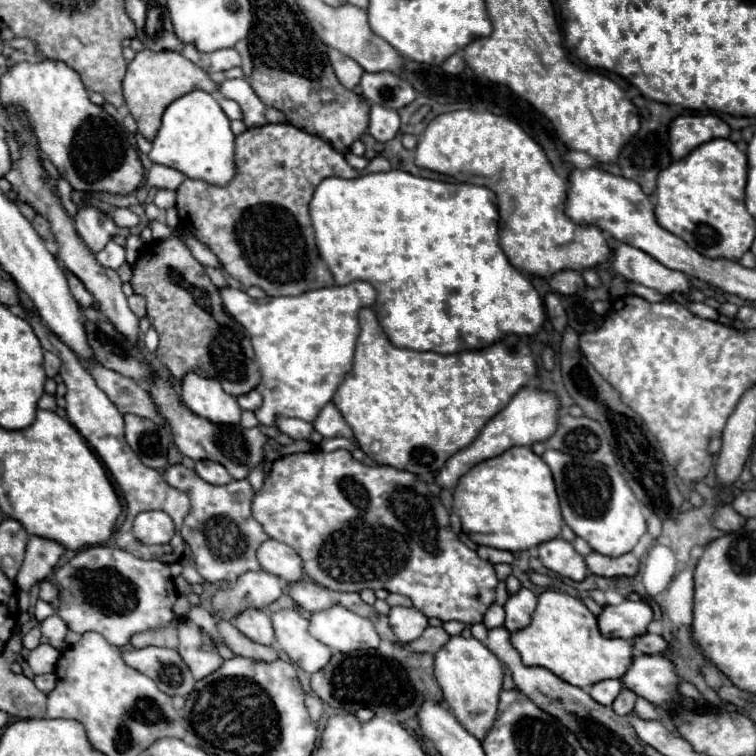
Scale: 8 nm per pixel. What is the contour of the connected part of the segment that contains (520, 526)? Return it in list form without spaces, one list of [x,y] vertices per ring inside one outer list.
[[[511,447],[503,455],[487,459],[465,473],[453,491],[453,513],[459,515],[463,533],[477,545],[511,553],[555,539],[563,527],[551,471],[531,447]]]

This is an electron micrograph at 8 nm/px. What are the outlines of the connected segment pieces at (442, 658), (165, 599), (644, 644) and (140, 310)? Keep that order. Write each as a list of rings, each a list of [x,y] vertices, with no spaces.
[[[451,637],[437,653],[435,653],[435,677],[443,691],[445,703],[451,707],[457,721],[479,741],[485,739],[491,729],[497,713],[499,691],[503,683],[503,665],[501,661],[477,639],[469,637]]]
[[[93,545],[79,551],[71,561],[55,571],[59,589],[57,615],[75,633],[101,633],[111,645],[129,645],[135,633],[163,629],[173,619],[177,587],[171,581],[169,565],[139,559],[115,545]]]
[[[643,633],[639,637],[633,639],[633,647],[639,653],[647,653],[647,655],[659,655],[667,649],[667,643],[661,635],[653,635],[653,633]]]
[[[131,295],[129,297],[129,307],[137,317],[145,317],[145,313],[147,313],[147,301],[141,295]]]

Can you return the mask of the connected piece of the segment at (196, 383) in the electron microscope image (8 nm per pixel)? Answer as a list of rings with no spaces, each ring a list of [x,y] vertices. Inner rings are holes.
[[[187,373],[181,379],[181,399],[195,415],[213,423],[237,425],[241,419],[241,407],[237,405],[237,399],[227,395],[221,389],[221,383],[215,379]]]

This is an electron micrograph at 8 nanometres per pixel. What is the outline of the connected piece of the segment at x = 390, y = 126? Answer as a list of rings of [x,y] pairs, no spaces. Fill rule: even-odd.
[[[371,105],[369,111],[369,133],[377,141],[389,141],[399,131],[399,115],[397,111],[387,111],[387,107]]]

